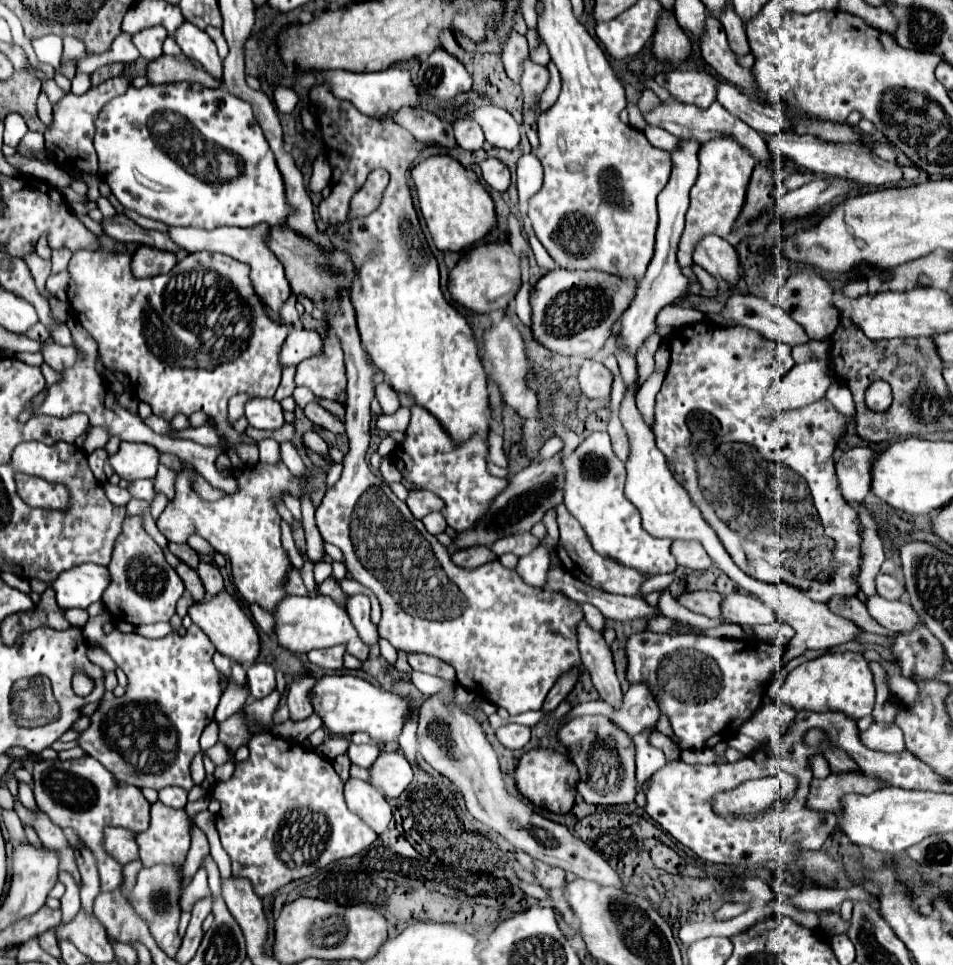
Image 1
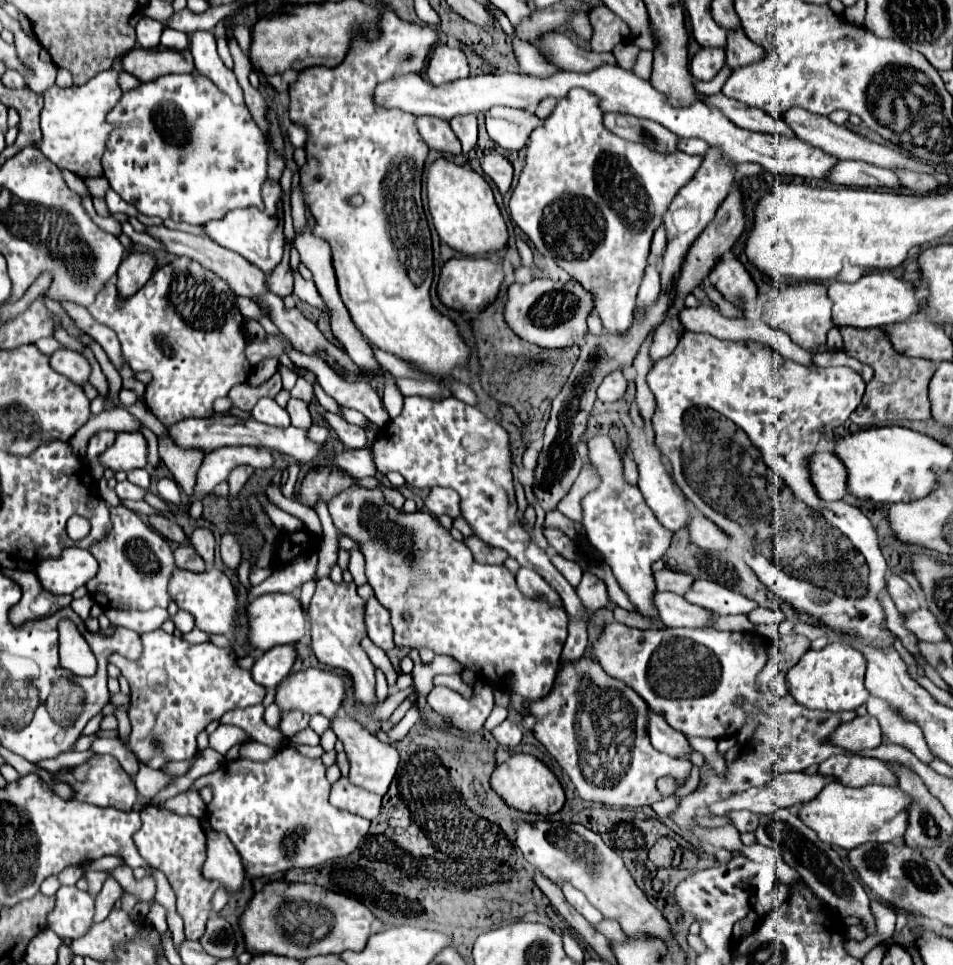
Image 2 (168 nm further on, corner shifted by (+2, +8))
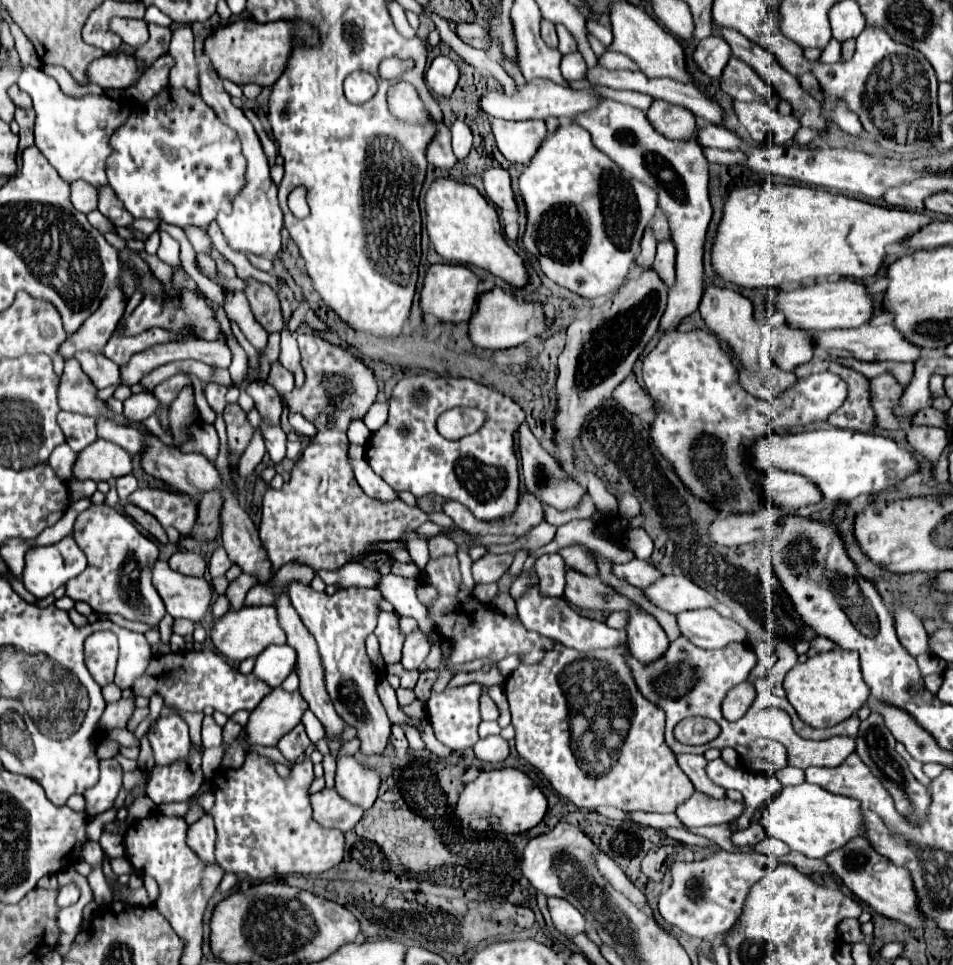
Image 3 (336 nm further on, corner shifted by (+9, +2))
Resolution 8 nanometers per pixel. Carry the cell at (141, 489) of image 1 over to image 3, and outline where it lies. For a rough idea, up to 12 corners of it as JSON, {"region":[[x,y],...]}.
{"region":[[132,474],[116,478],[116,492],[124,502],[138,488]]}

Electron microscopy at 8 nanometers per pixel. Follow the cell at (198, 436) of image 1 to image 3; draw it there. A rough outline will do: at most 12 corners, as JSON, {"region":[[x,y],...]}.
{"region":[[68,444],[50,456],[50,468],[62,482],[72,478],[76,454]]}

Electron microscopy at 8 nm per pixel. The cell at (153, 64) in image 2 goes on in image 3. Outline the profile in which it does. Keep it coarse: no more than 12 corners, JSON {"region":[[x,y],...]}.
{"region":[[128,54],[90,62],[88,80],[104,90],[128,88],[140,78]]}

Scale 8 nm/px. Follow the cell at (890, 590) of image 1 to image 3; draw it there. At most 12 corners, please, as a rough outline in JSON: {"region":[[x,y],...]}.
{"region":[[896,610],[896,632],[910,656],[928,652],[928,634],[912,610]]}

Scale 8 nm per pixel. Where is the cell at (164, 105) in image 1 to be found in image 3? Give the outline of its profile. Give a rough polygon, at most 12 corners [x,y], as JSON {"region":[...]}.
{"region":[[164,88],[114,132],[134,218],[206,228],[244,184],[236,132]]}

